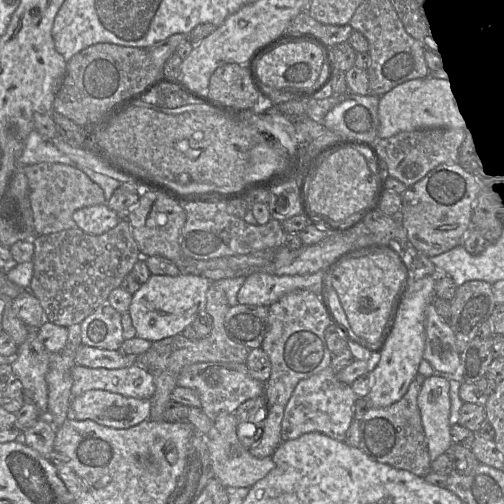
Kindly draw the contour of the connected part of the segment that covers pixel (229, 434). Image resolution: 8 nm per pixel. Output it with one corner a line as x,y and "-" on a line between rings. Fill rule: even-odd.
221,412
207,435
211,458
211,471
226,487
252,487
264,478
275,466
272,456
253,456
238,436
238,420
235,413

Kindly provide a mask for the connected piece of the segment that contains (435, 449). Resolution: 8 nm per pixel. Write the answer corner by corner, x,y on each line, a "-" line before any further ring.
433,375
425,378
417,399
432,462
452,445
449,390
446,378

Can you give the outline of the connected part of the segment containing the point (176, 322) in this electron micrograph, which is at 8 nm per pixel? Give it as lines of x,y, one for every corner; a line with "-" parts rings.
151,274
147,282
132,295
128,313
136,337
151,342
180,334
205,310
206,293
212,282
204,276
180,274
178,276

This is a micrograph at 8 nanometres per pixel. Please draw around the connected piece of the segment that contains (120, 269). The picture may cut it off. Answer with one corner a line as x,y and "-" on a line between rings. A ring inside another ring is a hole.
125,218
101,235
87,234
74,227
35,236
32,243
34,265
29,291
39,300
47,321
63,327
81,324
101,304
108,302
110,292
120,287
142,257

